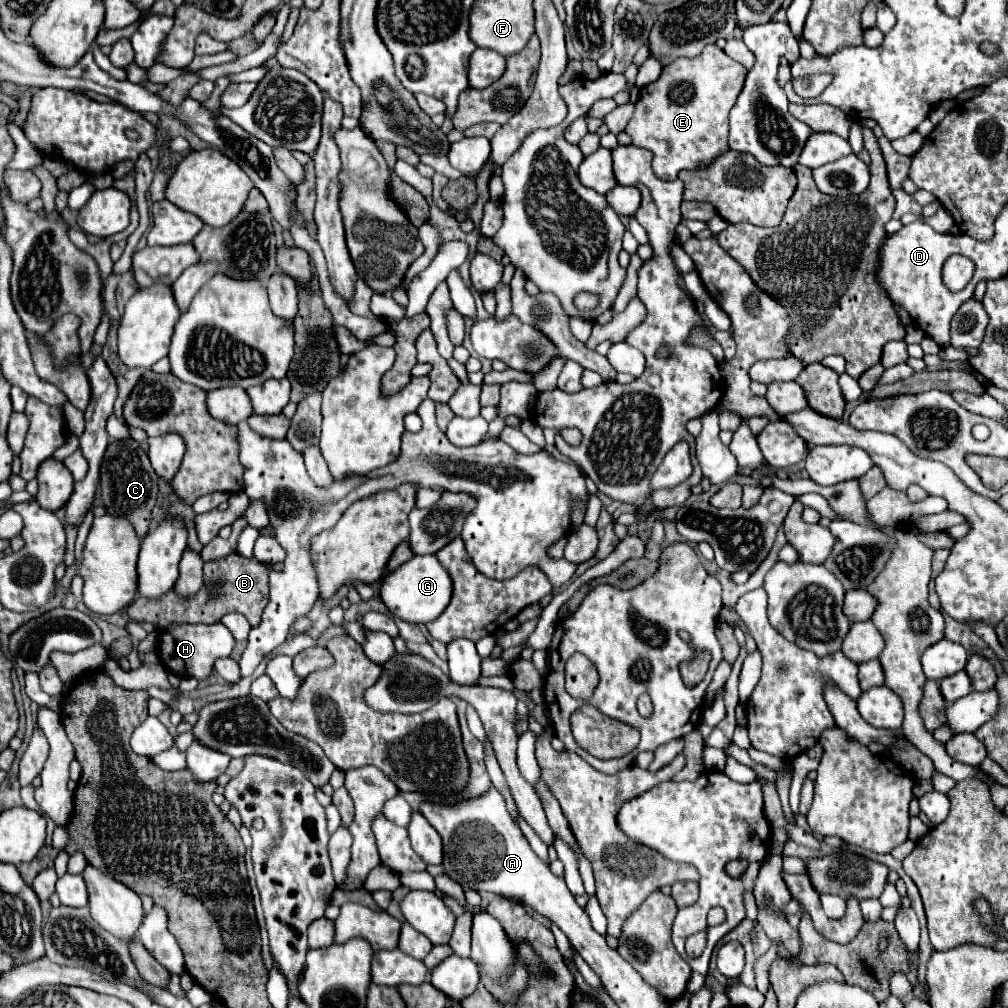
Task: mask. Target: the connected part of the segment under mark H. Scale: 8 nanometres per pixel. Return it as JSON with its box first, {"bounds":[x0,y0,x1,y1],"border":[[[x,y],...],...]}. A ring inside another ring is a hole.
{"bounds":[158,623,234,679],"border":[[[222,623],[214,625],[172,625],[160,635],[158,655],[168,671],[178,673],[180,677],[196,677],[204,679],[212,671],[212,665],[218,657],[228,657],[234,649],[234,637],[230,629]]]}

